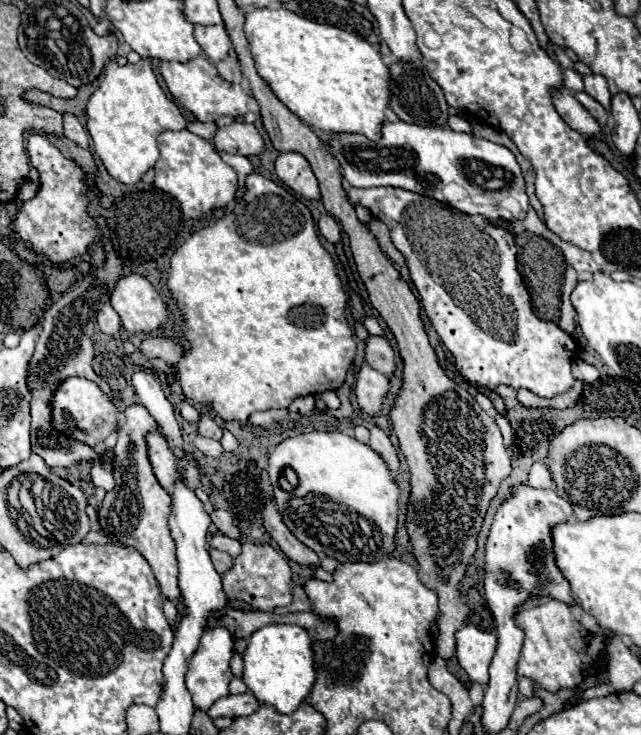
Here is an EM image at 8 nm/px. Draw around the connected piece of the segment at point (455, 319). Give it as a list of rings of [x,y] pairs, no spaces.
[[[347,188],[347,200],[353,206],[367,208],[391,230],[393,244],[405,256],[423,308],[443,344],[453,354],[455,366],[465,380],[489,390],[499,384],[527,388],[543,398],[553,398],[573,386],[571,360],[577,354],[577,344],[555,322],[543,322],[533,314],[523,278],[517,272],[517,248],[511,232],[481,216],[469,218],[447,204],[403,188]]]

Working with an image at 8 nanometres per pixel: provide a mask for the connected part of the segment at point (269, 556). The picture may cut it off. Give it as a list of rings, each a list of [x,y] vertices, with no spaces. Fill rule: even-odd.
[[[245,542],[241,554],[235,558],[235,564],[223,576],[223,588],[229,600],[243,600],[253,610],[271,612],[277,606],[287,606],[291,602],[291,568],[287,558],[271,548],[269,544]]]

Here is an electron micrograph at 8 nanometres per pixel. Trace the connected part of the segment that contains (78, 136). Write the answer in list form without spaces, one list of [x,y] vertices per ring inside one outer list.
[[[63,116],[63,126],[65,126],[65,136],[69,140],[79,144],[81,148],[89,148],[89,136],[75,116]]]

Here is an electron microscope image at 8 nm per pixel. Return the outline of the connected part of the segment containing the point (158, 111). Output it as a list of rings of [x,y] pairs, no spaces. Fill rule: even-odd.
[[[141,58],[137,64],[119,66],[111,60],[105,66],[105,78],[87,102],[87,130],[93,146],[107,172],[121,184],[133,186],[155,166],[159,158],[157,136],[165,130],[183,130],[187,126],[183,114],[171,102],[157,82],[151,62]]]

